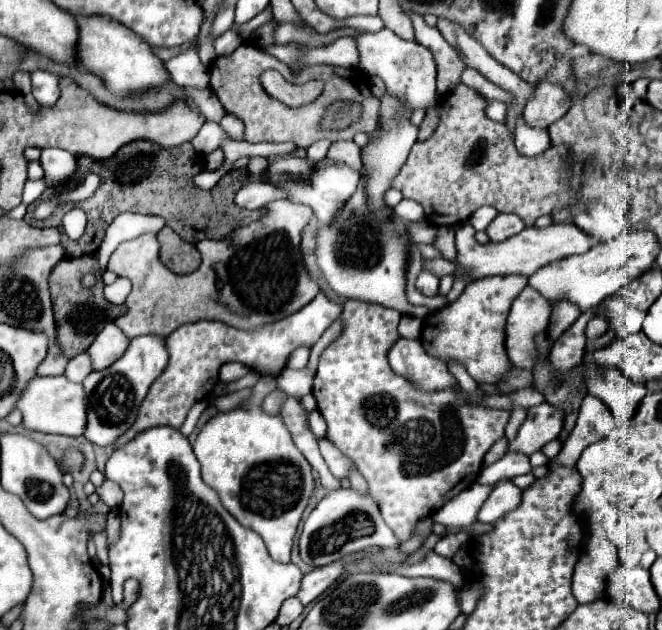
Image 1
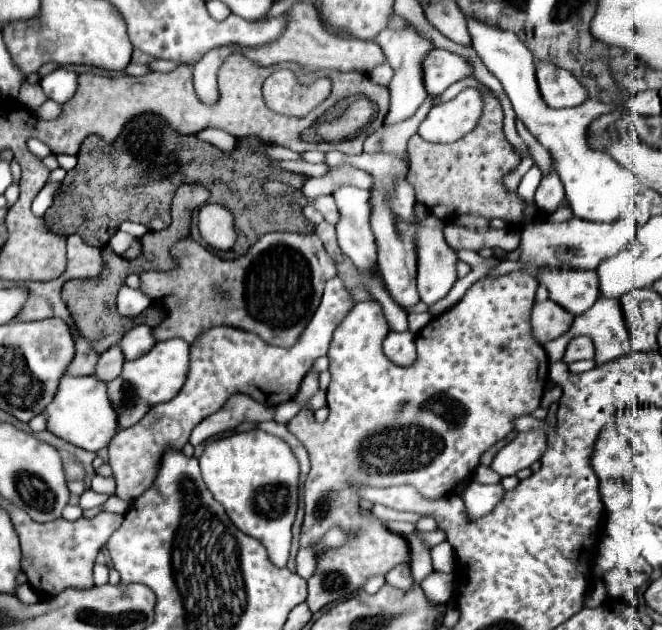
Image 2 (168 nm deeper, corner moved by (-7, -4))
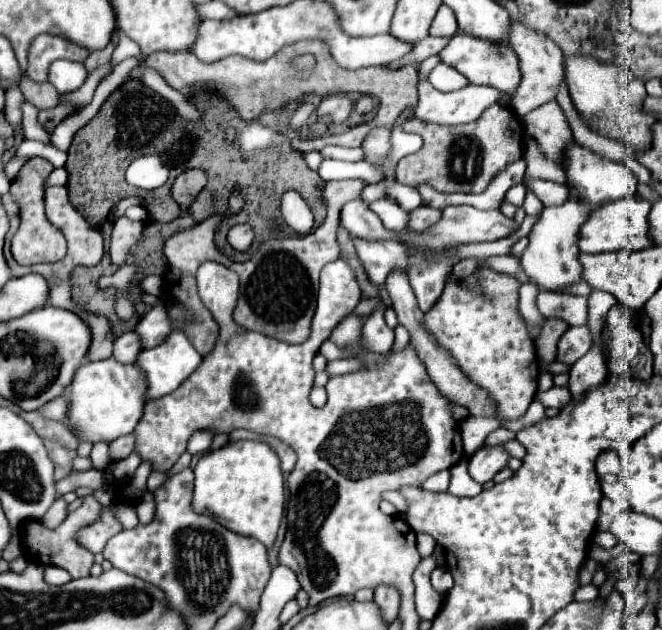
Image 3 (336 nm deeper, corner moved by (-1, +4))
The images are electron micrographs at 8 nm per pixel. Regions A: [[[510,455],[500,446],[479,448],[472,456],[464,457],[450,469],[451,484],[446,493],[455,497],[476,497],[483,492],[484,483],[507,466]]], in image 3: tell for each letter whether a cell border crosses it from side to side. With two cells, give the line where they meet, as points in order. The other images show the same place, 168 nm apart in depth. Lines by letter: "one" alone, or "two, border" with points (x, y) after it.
A: two, border (467, 457), (467, 472), (481, 485)

